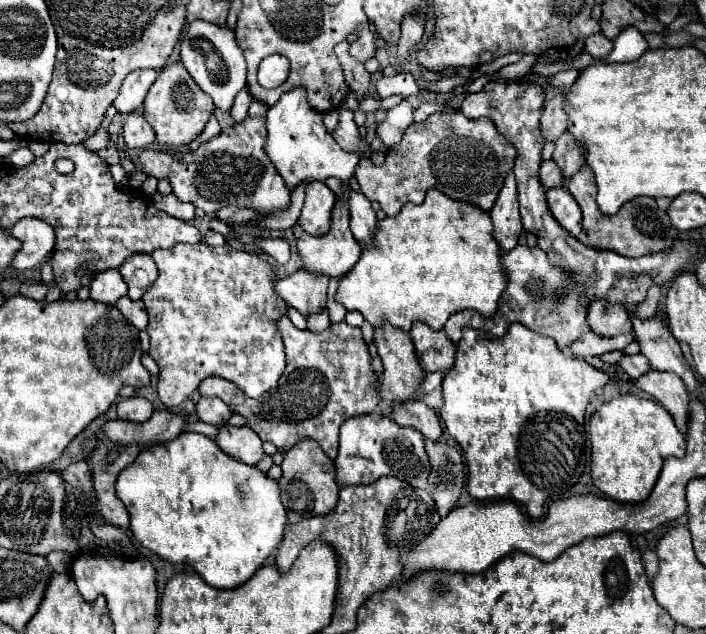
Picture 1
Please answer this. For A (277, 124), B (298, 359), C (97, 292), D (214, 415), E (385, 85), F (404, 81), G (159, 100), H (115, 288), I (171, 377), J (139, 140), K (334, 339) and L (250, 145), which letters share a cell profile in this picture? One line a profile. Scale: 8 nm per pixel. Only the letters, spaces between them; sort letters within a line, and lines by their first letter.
A
B K
C H
D
E F
G
I
J
L

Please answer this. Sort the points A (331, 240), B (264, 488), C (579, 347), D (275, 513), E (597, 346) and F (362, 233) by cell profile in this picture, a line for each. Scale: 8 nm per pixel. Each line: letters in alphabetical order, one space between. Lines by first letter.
A
B D
C E
F

